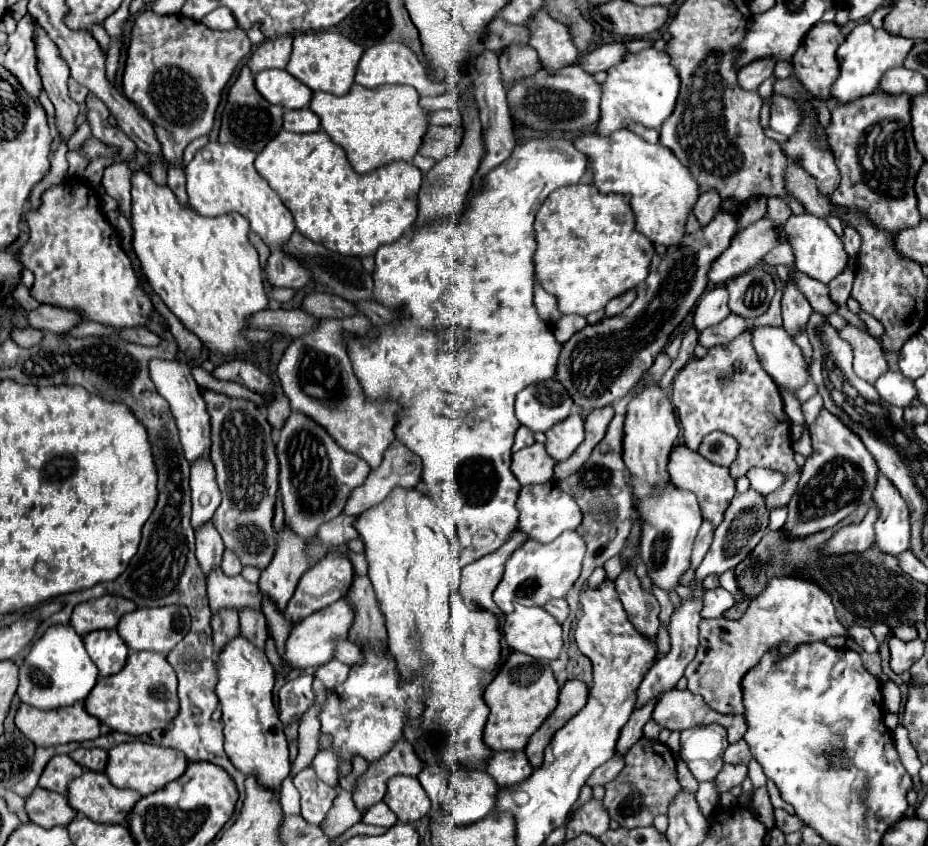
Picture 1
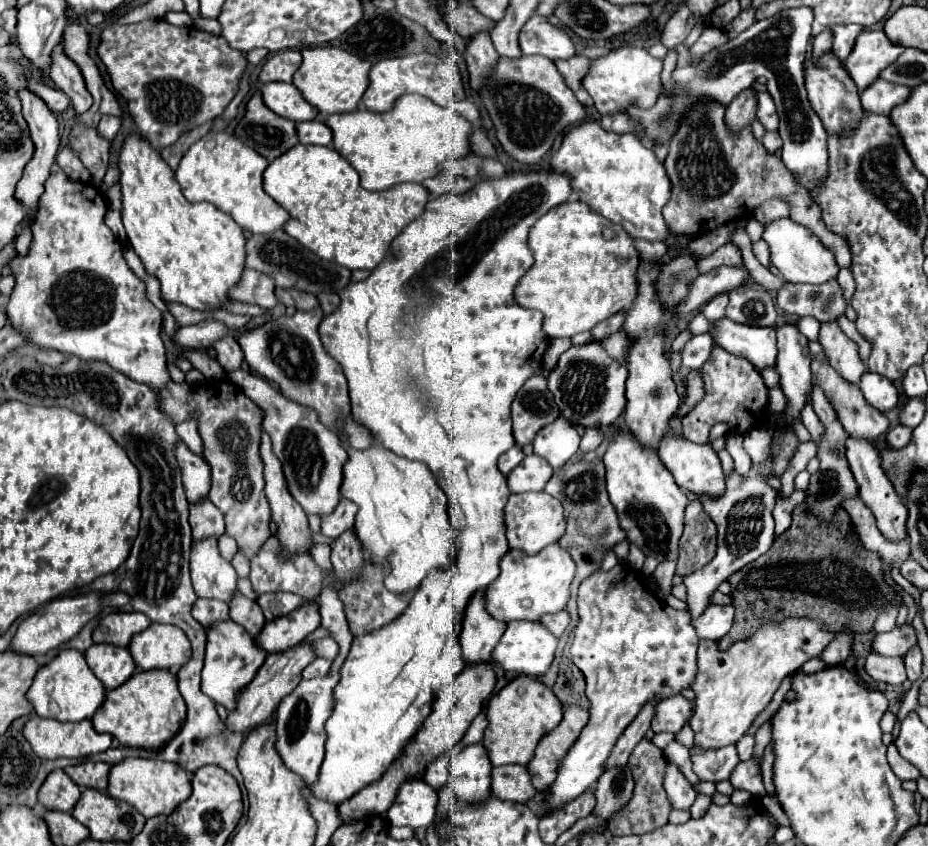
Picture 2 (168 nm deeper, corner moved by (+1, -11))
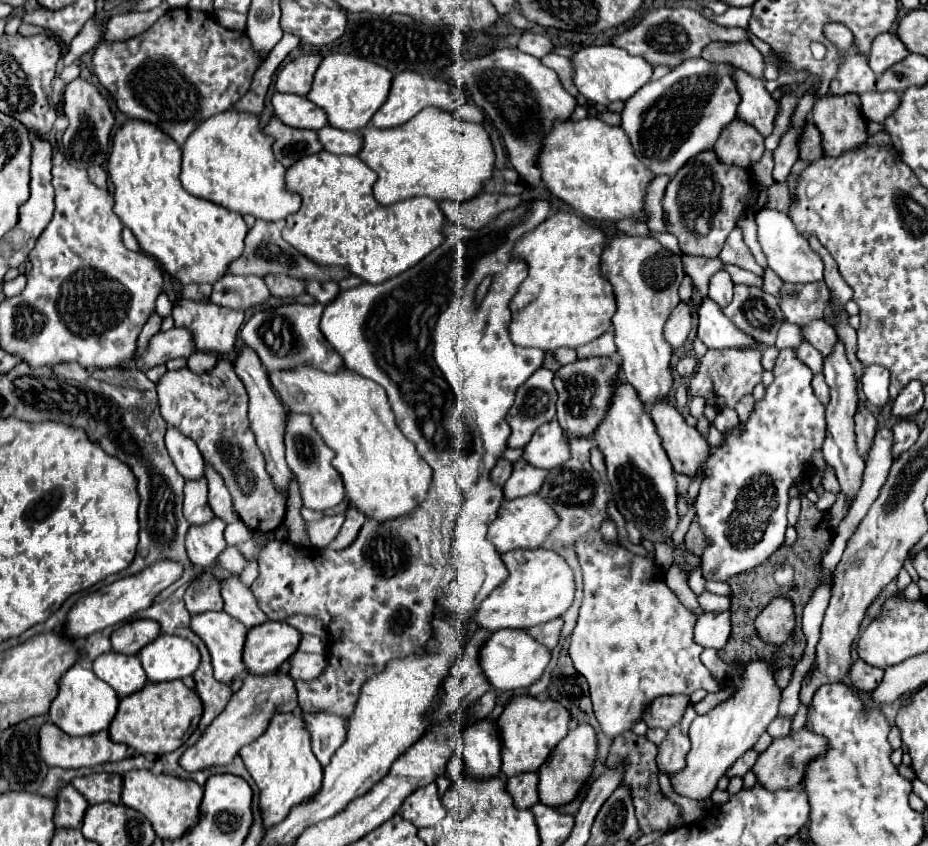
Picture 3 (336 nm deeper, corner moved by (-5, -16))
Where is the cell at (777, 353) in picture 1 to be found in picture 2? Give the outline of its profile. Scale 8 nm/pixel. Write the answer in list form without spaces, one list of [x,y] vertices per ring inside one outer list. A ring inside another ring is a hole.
[[[723,317],[719,323],[711,323],[711,335],[719,347],[725,351],[745,357],[761,371],[767,365],[775,365],[777,347],[775,347],[775,329],[751,327],[735,323]]]

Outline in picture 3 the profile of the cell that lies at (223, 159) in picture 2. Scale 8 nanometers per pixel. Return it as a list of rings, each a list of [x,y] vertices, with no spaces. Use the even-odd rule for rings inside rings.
[[[235,110],[221,112],[205,120],[185,142],[179,176],[181,184],[189,194],[241,216],[251,214],[265,222],[285,220],[299,210],[301,198],[283,190],[285,168],[275,160],[271,144],[273,140],[259,128],[259,116]]]

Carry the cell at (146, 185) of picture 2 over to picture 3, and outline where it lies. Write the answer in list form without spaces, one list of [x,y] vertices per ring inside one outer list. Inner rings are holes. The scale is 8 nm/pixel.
[[[127,120],[113,136],[113,148],[107,162],[107,172],[115,184],[115,214],[133,232],[141,250],[161,262],[161,268],[173,276],[181,286],[185,284],[215,284],[221,280],[231,262],[243,252],[243,240],[247,236],[247,226],[241,216],[229,212],[217,204],[195,198],[185,192],[179,182],[181,148],[165,136],[155,124],[145,124],[141,120]]]

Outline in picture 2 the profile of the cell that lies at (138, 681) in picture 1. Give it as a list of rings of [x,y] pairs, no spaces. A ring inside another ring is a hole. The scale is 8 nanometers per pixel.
[[[137,671],[123,687],[107,693],[105,703],[93,715],[93,727],[99,733],[109,733],[125,747],[159,749],[183,725],[187,705],[177,689],[177,679],[169,671]]]

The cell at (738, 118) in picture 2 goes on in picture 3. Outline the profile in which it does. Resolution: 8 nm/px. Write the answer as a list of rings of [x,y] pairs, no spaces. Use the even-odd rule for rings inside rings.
[[[735,118],[723,128],[713,150],[717,150],[717,156],[721,156],[725,164],[741,164],[743,168],[749,168],[761,158],[765,150],[763,140],[765,138],[751,124]]]

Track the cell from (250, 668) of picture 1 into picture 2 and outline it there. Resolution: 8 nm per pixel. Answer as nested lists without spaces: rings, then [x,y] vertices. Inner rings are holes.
[[[231,619],[213,623],[205,631],[207,631],[207,651],[205,651],[205,667],[201,673],[203,675],[201,691],[231,711],[235,707],[237,693],[255,677],[259,665],[267,655],[263,649],[255,647],[251,635],[247,635],[247,631],[243,631],[243,627],[239,627]]]

